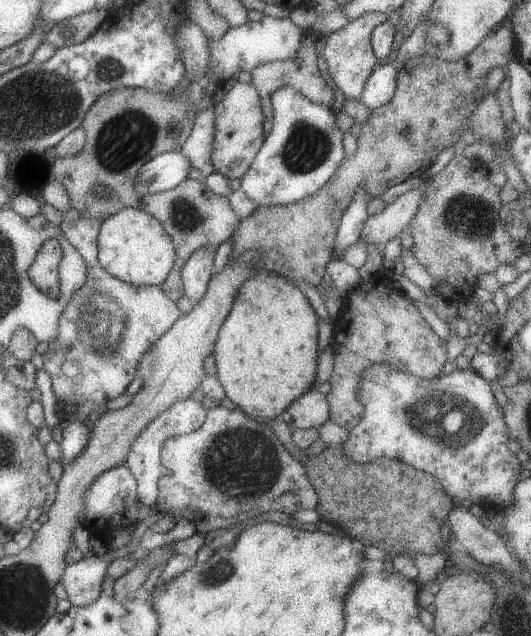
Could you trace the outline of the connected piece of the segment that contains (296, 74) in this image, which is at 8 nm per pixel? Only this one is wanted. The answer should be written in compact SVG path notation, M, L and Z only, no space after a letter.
M303 35L297 50L296 59L292 63L285 60L276 60L275 62L265 62L251 69L251 84L259 94L260 104L263 115L267 119L272 117L271 94L280 87L293 87L297 93L301 93L305 99L311 103L325 105L327 109L332 109L333 93L331 88L325 84L321 77L320 68L317 67L317 51L315 51L315 38L310 35Z

